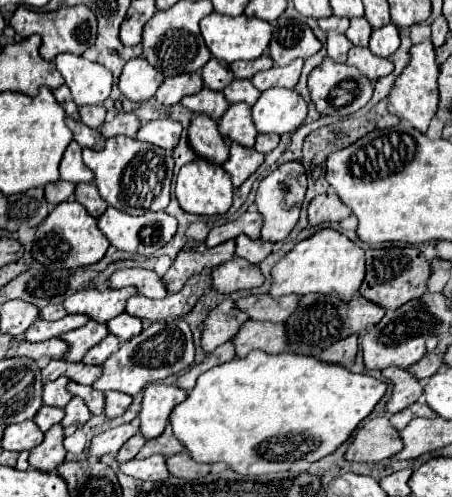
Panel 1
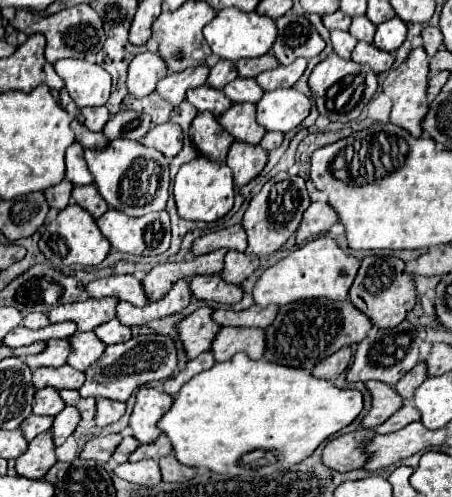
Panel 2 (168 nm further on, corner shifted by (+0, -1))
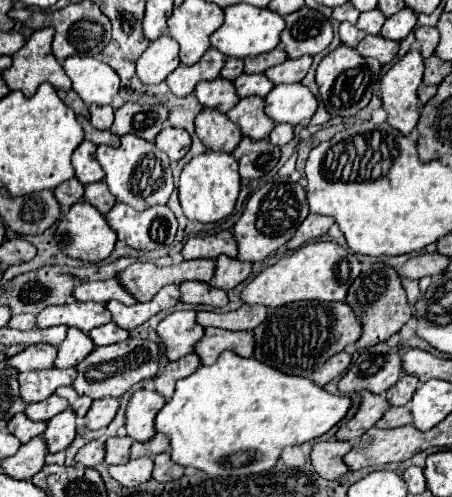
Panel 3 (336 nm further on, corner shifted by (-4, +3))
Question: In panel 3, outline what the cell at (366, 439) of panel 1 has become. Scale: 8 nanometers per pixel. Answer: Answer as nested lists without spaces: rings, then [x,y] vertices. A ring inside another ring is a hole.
[[[339,440],[319,442],[311,448],[311,464],[321,478],[335,480],[345,472],[349,472],[349,468],[343,464],[343,456],[349,450],[351,450],[349,442],[339,442]]]

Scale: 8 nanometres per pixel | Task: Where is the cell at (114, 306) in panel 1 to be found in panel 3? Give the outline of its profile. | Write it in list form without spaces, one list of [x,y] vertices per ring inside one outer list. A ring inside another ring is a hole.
[[[69,302],[63,306],[49,306],[37,314],[37,328],[51,326],[69,326],[79,328],[81,332],[89,332],[91,328],[103,326],[111,322],[111,314],[105,304],[99,302]]]

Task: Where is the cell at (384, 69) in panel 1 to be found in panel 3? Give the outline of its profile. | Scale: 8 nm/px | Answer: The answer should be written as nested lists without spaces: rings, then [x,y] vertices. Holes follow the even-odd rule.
[[[365,36],[357,48],[355,48],[361,56],[369,56],[369,58],[377,58],[381,64],[389,64],[397,52],[399,52],[399,42],[387,40],[383,36]]]

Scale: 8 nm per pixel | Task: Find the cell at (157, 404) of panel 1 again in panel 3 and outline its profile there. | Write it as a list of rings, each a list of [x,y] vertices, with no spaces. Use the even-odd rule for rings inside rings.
[[[137,390],[127,402],[125,428],[135,442],[145,442],[155,436],[155,416],[165,406],[165,398],[155,390]]]

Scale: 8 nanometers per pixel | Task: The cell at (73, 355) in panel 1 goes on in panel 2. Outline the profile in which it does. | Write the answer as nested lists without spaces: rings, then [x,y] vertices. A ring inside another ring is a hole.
[[[69,338],[65,340],[49,340],[47,348],[41,354],[27,356],[25,362],[29,368],[41,368],[41,366],[63,366],[67,364],[69,352],[73,352],[73,346],[69,344]]]

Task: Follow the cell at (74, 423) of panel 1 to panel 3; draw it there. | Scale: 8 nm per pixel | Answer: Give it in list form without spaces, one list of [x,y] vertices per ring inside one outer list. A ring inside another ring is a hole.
[[[67,408],[47,422],[47,430],[43,434],[47,452],[55,454],[55,452],[65,450],[75,440],[75,434],[77,434],[75,432],[75,414],[73,414],[73,410]]]

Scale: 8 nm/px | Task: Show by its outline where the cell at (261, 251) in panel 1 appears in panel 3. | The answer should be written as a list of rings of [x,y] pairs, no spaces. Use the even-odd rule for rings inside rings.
[[[219,256],[215,260],[215,274],[213,274],[211,284],[221,290],[231,290],[237,284],[241,284],[243,280],[247,280],[249,274],[251,274],[249,262],[239,262],[237,258]]]

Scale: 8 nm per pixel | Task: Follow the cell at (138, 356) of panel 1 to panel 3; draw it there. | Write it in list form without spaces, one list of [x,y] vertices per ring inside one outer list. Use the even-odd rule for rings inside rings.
[[[129,338],[125,342],[117,342],[111,346],[93,348],[93,352],[85,360],[81,360],[81,364],[75,366],[77,378],[73,380],[73,388],[77,394],[85,394],[93,400],[107,396],[119,398],[139,380],[153,378],[157,374],[157,358],[159,358],[159,348],[155,342],[149,340]]]

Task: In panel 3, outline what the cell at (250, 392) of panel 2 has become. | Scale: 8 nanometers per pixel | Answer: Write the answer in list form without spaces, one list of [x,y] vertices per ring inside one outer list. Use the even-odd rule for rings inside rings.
[[[223,352],[215,364],[201,366],[177,382],[173,398],[155,416],[155,430],[169,436],[171,460],[179,466],[193,466],[209,476],[257,474],[273,468],[285,446],[303,444],[331,430],[347,414],[349,406],[347,396],[331,396],[307,378],[281,374],[255,358]]]

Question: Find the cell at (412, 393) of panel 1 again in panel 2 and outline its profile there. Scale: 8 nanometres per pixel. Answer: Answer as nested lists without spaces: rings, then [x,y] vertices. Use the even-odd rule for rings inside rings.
[[[371,380],[371,382],[367,382],[367,388],[373,394],[373,406],[371,406],[369,414],[363,418],[363,426],[377,428],[403,406],[403,400],[401,400],[401,396],[397,396],[397,392],[393,392],[393,386],[389,386],[389,384]]]

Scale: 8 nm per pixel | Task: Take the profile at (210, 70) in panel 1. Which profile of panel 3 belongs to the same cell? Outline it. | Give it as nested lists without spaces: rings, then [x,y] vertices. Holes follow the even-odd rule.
[[[227,58],[225,66],[221,70],[221,76],[227,78],[227,80],[235,80],[241,74],[243,74],[243,60],[239,60],[239,58]]]

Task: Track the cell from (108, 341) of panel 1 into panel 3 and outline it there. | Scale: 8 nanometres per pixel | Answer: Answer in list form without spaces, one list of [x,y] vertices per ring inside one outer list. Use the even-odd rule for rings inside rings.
[[[69,328],[65,340],[57,346],[57,358],[53,362],[55,368],[71,368],[79,364],[93,350],[93,342],[85,332],[77,328]]]

